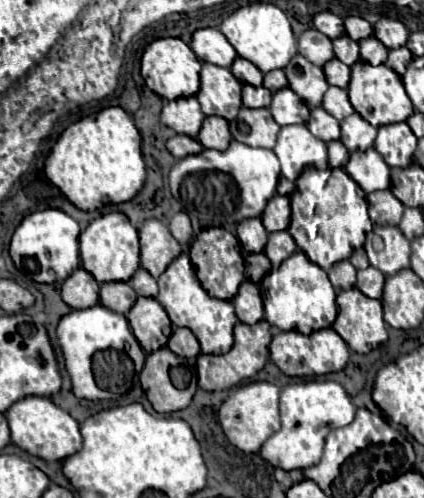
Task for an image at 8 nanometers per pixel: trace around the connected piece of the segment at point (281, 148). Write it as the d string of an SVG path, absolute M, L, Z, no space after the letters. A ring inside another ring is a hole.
M292 124L280 128L274 154L280 160L282 174L296 182L304 166L314 166L318 170L328 170L328 150L322 140L312 136L304 124Z

